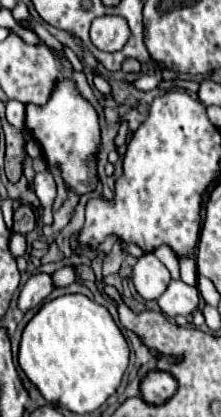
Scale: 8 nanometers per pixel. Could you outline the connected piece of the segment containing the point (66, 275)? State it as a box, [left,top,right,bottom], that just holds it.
[51,266,75,288]

